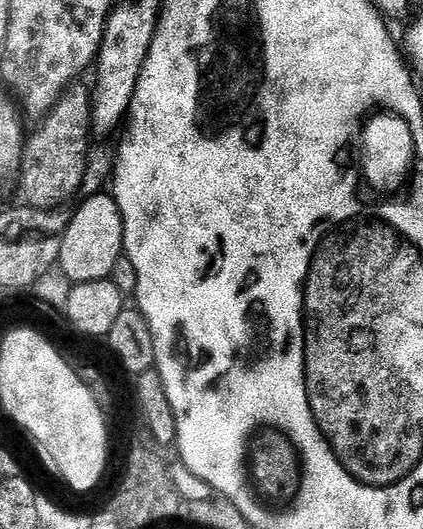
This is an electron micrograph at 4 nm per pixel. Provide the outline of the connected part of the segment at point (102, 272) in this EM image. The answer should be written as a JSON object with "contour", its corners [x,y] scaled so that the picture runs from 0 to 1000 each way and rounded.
{"contour":[[[258,365],[215,367],[191,376],[184,399],[165,408],[165,422],[147,442],[147,467],[137,478],[137,503],[168,527],[168,535],[225,533],[260,526],[274,507],[274,491],[291,486],[293,423],[274,378]]]}

